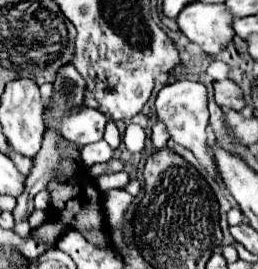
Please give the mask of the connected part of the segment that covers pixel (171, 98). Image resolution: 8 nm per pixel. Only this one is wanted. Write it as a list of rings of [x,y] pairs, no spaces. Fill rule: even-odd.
[[[181,79],[175,83],[165,85],[155,101],[157,107],[157,115],[159,119],[167,125],[167,131],[171,135],[173,141],[181,143],[183,147],[191,149],[195,153],[195,157],[207,167],[207,171],[219,181],[219,173],[215,169],[213,157],[207,151],[207,123],[209,123],[209,111],[207,111],[207,87],[199,81],[189,81],[189,79]]]

